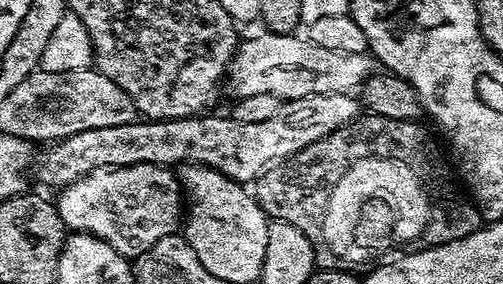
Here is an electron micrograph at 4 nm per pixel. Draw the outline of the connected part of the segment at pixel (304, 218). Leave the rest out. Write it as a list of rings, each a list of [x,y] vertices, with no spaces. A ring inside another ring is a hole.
[[[360,115],[345,127],[341,127],[321,139],[317,139],[317,143],[309,143],[309,147],[297,151],[292,157],[286,157],[284,161],[278,161],[271,168],[266,169],[254,182],[253,196],[268,218],[289,223],[293,227],[300,229],[305,236],[312,239],[317,238],[317,241],[317,236],[319,236],[320,242],[318,241],[318,244],[320,246],[323,244],[339,260],[336,262],[346,263],[351,267],[363,265],[366,261],[371,261],[370,263],[378,262],[396,251],[429,249],[433,245],[444,245],[450,241],[465,239],[469,235],[473,235],[484,224],[483,216],[479,214],[476,202],[466,196],[463,198],[459,194],[458,187],[451,182],[451,177],[447,174],[447,165],[445,162],[439,161],[439,149],[434,139],[427,134],[427,129],[423,126],[423,123],[419,121],[398,121],[397,119],[389,119],[378,115]]]

